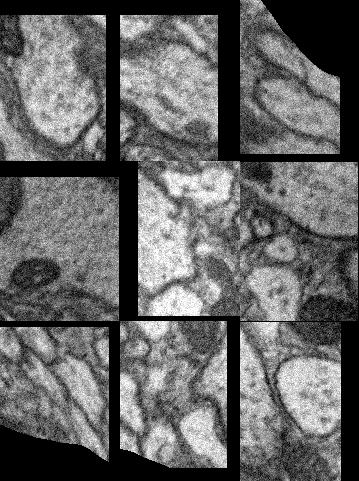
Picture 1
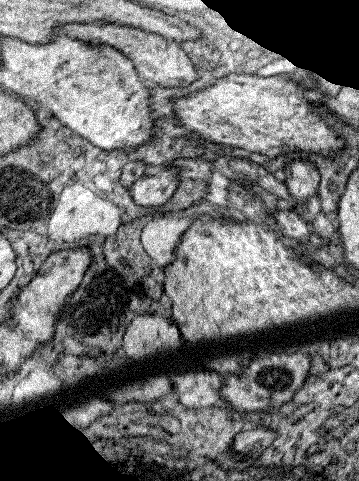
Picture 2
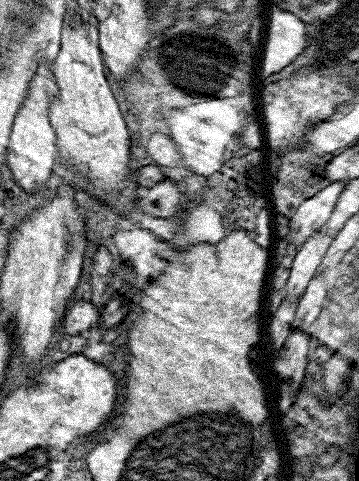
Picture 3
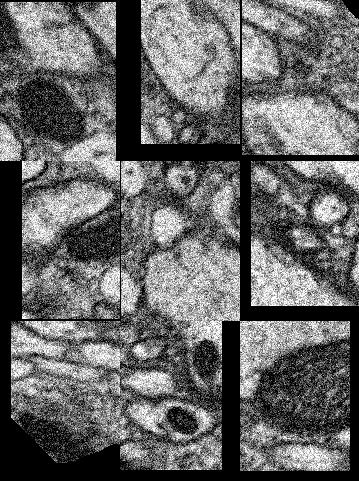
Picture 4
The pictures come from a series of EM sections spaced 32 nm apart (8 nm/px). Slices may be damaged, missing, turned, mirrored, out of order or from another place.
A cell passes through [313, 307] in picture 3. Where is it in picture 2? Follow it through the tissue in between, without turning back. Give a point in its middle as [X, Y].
[199, 388]

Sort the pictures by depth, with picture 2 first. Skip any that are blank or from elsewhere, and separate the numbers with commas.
2, 4, 3, 1

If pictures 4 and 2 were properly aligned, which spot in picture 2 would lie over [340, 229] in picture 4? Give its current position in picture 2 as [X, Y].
[317, 206]

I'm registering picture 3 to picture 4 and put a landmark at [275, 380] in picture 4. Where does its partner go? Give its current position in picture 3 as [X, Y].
[228, 423]

